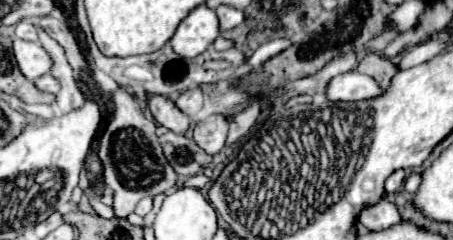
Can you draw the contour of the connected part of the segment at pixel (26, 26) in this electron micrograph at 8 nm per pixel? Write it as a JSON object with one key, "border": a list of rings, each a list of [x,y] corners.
{"border":[[[22,20],[18,26],[16,26],[16,36],[22,38],[22,40],[30,40],[30,42],[36,42],[38,40],[38,30],[32,22],[28,20]]]}

